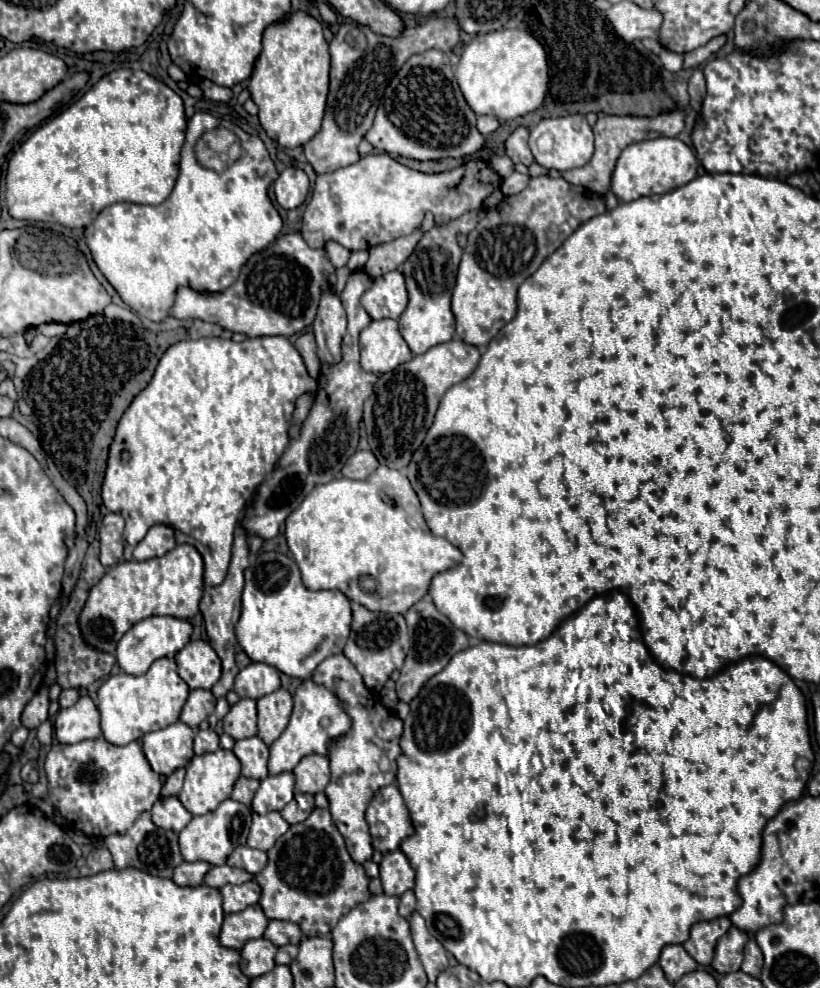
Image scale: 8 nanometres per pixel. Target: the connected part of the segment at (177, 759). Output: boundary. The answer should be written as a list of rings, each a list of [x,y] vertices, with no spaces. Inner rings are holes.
[[[176,722],[168,728],[144,734],[142,750],[156,774],[170,776],[174,770],[192,760],[192,740],[194,730],[184,722]]]

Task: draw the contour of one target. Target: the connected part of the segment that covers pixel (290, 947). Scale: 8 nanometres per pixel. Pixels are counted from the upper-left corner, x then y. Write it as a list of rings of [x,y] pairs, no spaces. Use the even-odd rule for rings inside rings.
[[[286,944],[286,946],[280,946],[278,948],[278,954],[276,954],[276,964],[290,964],[298,954],[298,946],[294,944]]]

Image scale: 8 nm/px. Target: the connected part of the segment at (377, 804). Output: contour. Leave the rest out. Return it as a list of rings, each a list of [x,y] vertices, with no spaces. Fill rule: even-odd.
[[[394,784],[374,794],[366,810],[366,822],[370,826],[372,846],[382,854],[400,848],[400,842],[414,832],[408,808]]]

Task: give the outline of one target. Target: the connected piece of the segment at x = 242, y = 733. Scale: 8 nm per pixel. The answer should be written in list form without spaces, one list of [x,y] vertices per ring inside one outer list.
[[[242,698],[224,716],[224,732],[234,740],[250,738],[256,734],[256,700]]]

